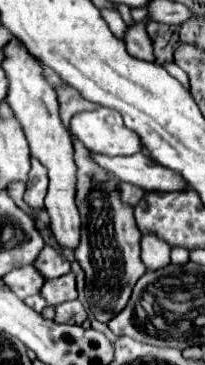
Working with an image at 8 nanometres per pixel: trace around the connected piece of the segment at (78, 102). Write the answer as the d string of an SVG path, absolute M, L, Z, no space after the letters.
M65 86L65 88L57 88L57 98L59 98L59 104L61 104L61 120L63 124L67 126L71 116L77 114L77 112L83 112L83 110L95 110L99 108L97 104L85 100L75 88L71 86Z

